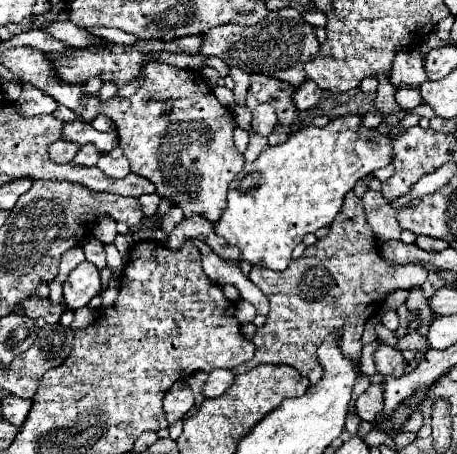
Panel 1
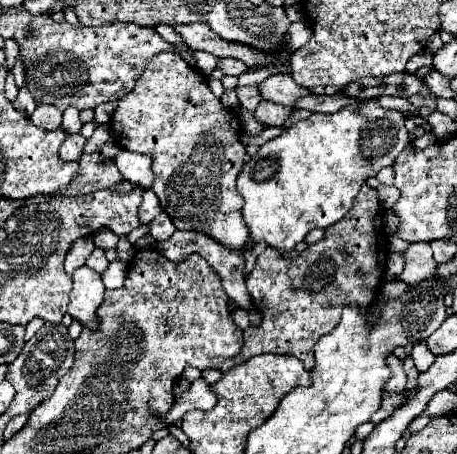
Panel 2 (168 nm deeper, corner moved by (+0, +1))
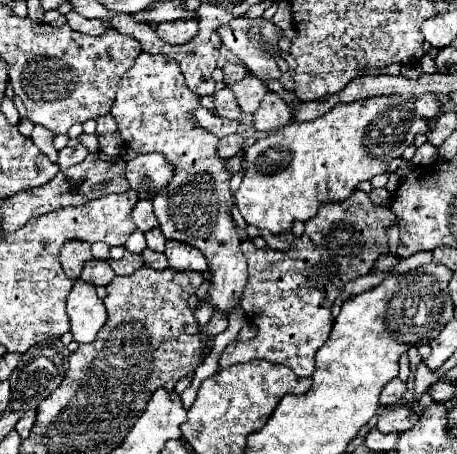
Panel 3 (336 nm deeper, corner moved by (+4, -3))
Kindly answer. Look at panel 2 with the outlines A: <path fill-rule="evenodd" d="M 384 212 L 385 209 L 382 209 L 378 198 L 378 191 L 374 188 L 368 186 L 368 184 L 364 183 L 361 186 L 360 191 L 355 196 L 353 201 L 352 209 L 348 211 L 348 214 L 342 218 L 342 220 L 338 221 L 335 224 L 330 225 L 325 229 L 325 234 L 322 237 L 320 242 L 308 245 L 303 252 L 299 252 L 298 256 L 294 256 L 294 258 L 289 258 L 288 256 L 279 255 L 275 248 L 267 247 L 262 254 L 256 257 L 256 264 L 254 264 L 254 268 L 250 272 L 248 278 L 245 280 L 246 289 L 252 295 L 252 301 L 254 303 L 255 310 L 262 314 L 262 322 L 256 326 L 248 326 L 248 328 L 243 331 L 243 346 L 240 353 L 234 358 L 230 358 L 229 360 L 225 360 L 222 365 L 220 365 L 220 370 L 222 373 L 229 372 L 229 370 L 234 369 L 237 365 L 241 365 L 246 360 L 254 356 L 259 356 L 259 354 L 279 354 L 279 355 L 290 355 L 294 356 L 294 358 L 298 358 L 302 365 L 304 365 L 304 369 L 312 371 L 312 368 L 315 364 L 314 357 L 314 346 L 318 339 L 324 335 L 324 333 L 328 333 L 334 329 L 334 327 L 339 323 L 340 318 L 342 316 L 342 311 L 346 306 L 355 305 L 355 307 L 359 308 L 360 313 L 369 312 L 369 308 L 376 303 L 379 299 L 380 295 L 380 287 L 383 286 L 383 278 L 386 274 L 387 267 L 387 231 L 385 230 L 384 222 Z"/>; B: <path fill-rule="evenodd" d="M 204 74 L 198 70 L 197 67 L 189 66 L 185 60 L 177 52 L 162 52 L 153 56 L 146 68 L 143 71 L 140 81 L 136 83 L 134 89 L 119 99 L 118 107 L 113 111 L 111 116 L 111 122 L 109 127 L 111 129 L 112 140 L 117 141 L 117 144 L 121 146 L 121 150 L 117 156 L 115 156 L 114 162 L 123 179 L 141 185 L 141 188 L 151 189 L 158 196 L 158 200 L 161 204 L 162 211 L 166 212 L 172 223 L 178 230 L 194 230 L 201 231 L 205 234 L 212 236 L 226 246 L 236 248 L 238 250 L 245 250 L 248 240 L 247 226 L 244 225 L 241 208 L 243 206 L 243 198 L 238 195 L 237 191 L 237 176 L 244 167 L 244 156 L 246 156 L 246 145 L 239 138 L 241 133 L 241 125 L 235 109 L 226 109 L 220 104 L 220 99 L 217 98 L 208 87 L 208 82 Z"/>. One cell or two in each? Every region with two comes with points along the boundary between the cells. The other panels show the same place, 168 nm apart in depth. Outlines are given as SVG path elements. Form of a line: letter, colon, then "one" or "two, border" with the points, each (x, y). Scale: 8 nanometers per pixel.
A: one
B: two, border (121, 149), (145, 153), (150, 158), (150, 170), (153, 176), (151, 188)

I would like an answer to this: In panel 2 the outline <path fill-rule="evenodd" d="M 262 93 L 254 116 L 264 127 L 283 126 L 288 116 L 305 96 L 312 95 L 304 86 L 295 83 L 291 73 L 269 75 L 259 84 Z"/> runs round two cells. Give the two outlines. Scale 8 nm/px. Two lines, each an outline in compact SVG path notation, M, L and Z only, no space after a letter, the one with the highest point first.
M291 73L269 75L259 84L262 99L293 108L305 96L312 95L304 86L295 83Z
M262 99L260 101L257 110L255 110L254 116L256 120L261 122L264 127L283 126L288 116L290 116L293 108L282 106L272 101Z

